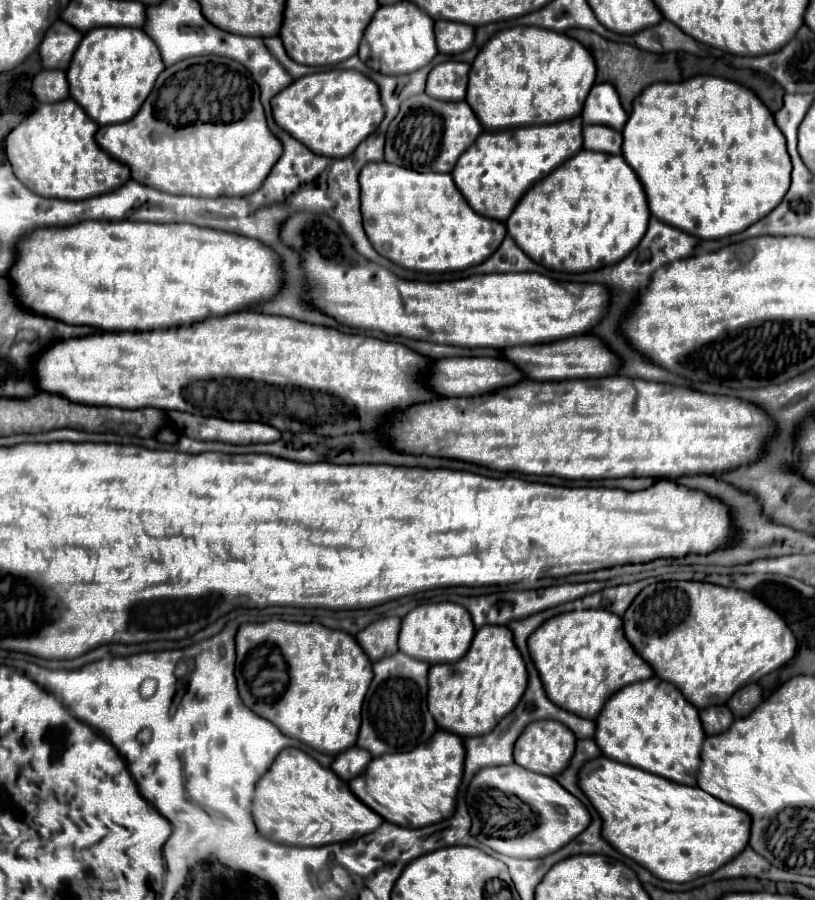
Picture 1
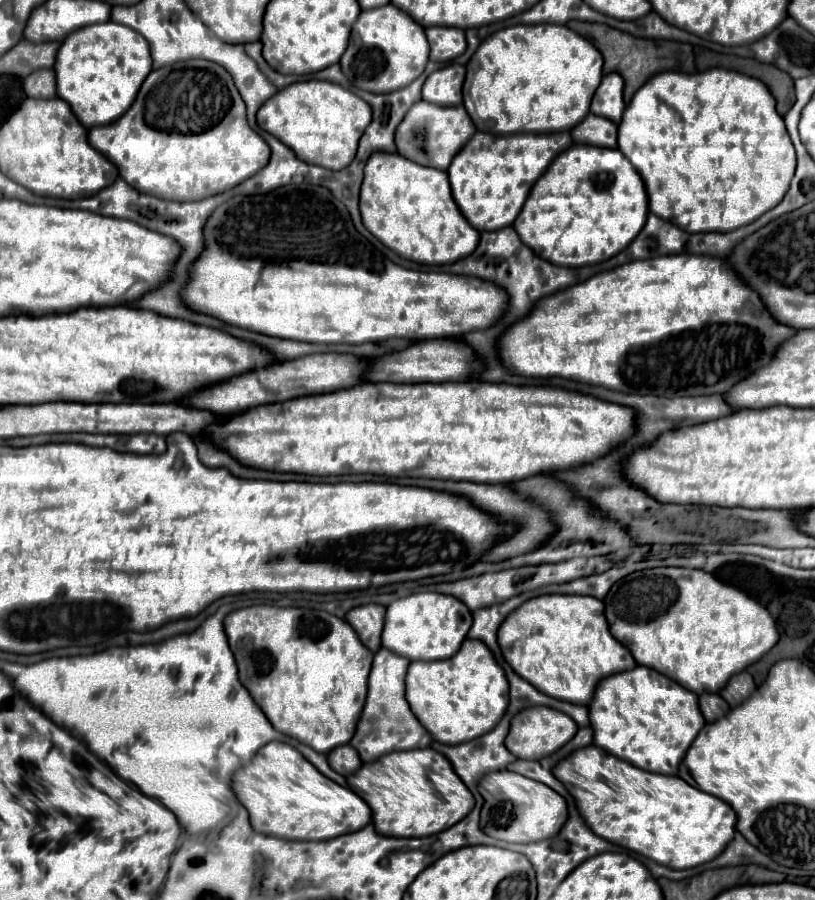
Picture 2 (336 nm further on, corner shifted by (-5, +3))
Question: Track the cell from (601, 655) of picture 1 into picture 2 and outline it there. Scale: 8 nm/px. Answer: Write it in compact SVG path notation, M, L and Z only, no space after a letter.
M541 595L525 601L503 621L499 645L517 675L541 693L575 705L589 705L601 679L637 667L629 649L611 637L603 601L589 595Z

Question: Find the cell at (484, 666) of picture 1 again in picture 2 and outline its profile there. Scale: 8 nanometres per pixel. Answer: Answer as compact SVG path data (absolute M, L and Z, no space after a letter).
M465 639L459 653L443 661L411 661L407 671L407 701L421 725L439 743L459 745L491 731L509 705L505 671L479 639Z

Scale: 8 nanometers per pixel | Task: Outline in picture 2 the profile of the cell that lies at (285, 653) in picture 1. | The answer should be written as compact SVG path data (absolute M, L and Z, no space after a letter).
M257 605L229 613L225 619L225 633L239 667L239 681L247 687L253 701L263 709L277 731L309 745L317 753L329 753L351 741L365 705L373 653L359 643L357 633L347 621L327 611Z

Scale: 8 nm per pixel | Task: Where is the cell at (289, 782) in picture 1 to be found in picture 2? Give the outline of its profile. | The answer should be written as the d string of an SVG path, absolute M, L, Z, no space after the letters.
M271 741L261 747L249 765L233 777L233 791L249 813L257 833L281 839L325 841L353 833L371 823L369 805L349 787L341 787L317 771L295 747Z

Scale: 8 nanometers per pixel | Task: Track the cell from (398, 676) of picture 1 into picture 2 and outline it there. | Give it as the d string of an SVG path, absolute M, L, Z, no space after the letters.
M379 649L373 659L373 669L369 675L369 693L367 701L357 725L357 731L353 739L349 741L351 747L357 749L361 759L365 763L379 759L383 753L393 753L393 751L407 751L407 749L423 749L429 747L431 735L415 713L411 713L411 707L407 705L405 699L405 675L407 675L407 663L409 659L389 651L389 649Z

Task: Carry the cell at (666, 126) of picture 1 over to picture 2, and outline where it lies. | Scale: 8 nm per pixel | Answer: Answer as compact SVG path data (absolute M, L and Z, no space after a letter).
M715 67L715 69L707 69L703 73L693 73L693 75L685 75L685 77L681 77L681 75L683 73L677 73L677 71L657 73L633 95L631 103L625 109L623 121L619 123L619 151L635 165L635 169L643 177L645 189L649 195L649 209L657 217L663 217L665 221L671 221L673 225L679 225L681 229L687 229L689 233L733 231L743 225L749 225L755 219L759 219L763 213L773 209L783 199L783 195L789 189L791 177L795 173L795 149L793 149L793 143L785 129L783 117L775 111L775 99L771 97L769 89L761 81L755 81L753 77L737 73L737 71Z

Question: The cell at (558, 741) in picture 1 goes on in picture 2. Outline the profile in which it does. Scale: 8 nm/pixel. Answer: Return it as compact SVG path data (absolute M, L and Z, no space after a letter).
M529 707L519 711L513 719L511 719L511 729L509 735L505 739L507 749L517 757L517 759L543 759L549 757L551 753L555 753L557 749L561 749L565 743L569 743L573 739L573 735L577 733L577 723L551 707Z

